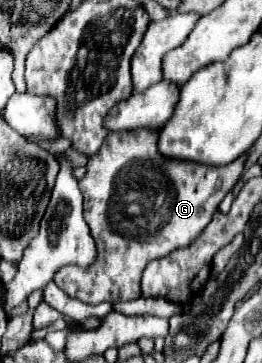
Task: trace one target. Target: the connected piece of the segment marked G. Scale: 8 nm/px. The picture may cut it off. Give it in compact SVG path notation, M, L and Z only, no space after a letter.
M148 130L110 132L102 148L88 158L86 176L78 184L84 196L84 220L88 222L98 246L98 260L88 270L64 266L54 276L54 282L60 290L64 290L72 298L82 300L84 304L94 306L100 302L122 302L140 298L140 276L146 264L156 258L168 256L176 248L192 244L192 240L204 230L212 214L218 210L222 198L240 180L246 156L228 164L228 168L204 168L204 164L166 160L156 148L156 136L158 132Z

